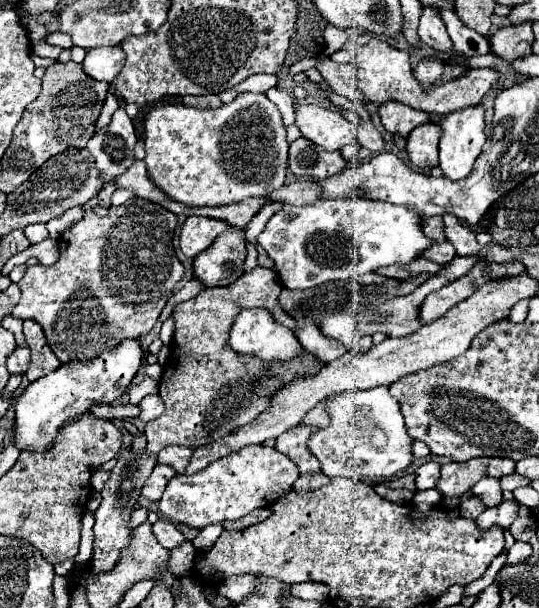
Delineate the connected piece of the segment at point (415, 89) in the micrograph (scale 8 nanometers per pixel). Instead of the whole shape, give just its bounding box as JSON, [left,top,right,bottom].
[355,33,497,113]

